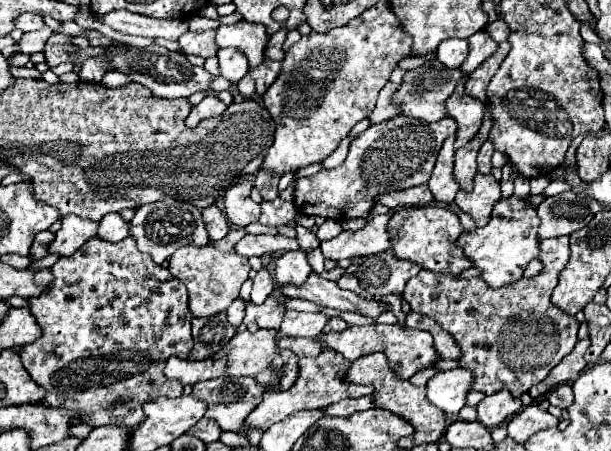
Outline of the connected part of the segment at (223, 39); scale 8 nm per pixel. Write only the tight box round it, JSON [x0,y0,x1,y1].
[215,21,269,67]

